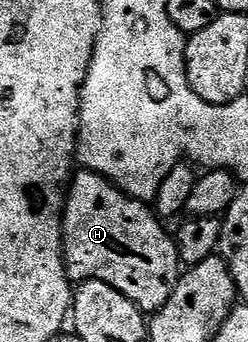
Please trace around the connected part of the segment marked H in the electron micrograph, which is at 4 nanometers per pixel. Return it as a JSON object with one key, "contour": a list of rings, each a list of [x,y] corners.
{"contour":[[[78,171],[67,189],[65,215],[61,217],[61,241],[65,247],[65,269],[69,272],[70,281],[98,280],[110,284],[119,290],[119,294],[135,302],[142,312],[157,312],[171,298],[183,271],[176,239],[164,227],[168,228],[146,201],[122,192],[112,180],[103,178],[98,172]]]}

